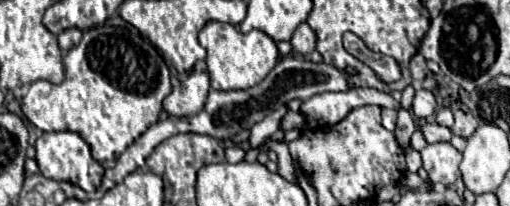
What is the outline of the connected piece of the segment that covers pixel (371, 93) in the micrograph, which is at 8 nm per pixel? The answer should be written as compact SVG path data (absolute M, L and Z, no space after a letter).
M351 88L345 92L323 92L305 100L301 104L301 112L307 116L306 128L316 129L319 124L335 124L347 118L347 114L355 108L377 104L381 108L395 108L395 100L387 92L379 92L375 88Z

